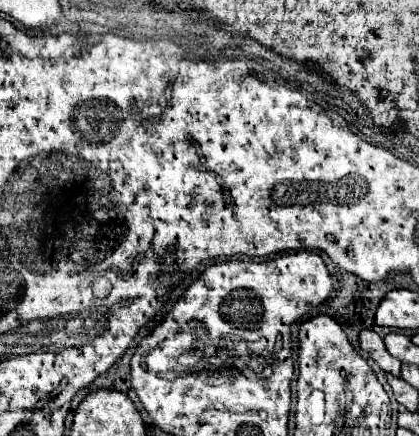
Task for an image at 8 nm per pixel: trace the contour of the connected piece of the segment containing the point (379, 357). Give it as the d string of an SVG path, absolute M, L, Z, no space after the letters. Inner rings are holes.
M365 329L361 331L359 335L359 345L365 353L369 353L369 357L385 371L385 373L391 373L391 375L397 375L399 377L399 369L401 369L401 363L395 361L395 357L391 357L383 345L383 339L371 331L371 329Z

